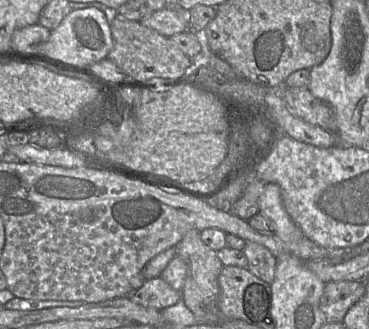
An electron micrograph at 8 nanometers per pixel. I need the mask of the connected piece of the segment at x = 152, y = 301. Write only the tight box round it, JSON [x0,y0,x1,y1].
[128,277,182,310]

